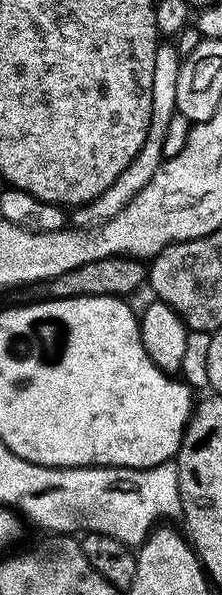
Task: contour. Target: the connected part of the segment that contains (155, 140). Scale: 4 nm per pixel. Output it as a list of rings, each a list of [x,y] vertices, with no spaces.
[[[161,44],[156,53],[156,63],[154,64],[154,112],[152,113],[150,132],[146,136],[146,144],[142,144],[142,152],[138,152],[138,156],[134,156],[134,164],[130,164],[130,168],[126,172],[122,172],[122,176],[118,178],[114,188],[106,191],[100,197],[99,202],[93,202],[91,206],[81,209],[77,213],[80,214],[77,218],[74,218],[77,227],[99,228],[114,216],[118,216],[118,212],[122,212],[134,201],[138,196],[138,192],[142,192],[142,188],[146,188],[146,184],[150,184],[150,180],[154,180],[154,176],[164,165],[166,161],[164,150],[169,147],[172,121],[178,113],[178,76],[182,65],[181,51],[175,45],[172,46]]]

